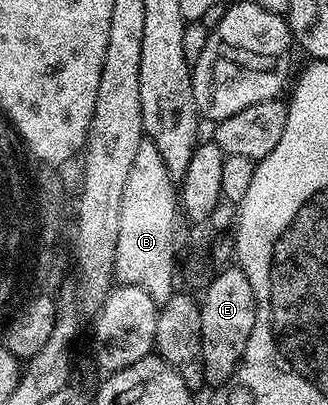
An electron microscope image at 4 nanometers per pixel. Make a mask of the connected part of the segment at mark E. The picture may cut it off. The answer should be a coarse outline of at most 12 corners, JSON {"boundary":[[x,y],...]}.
{"boundary":[[227,265],[202,292],[208,384],[239,368],[253,333],[249,277]]}

